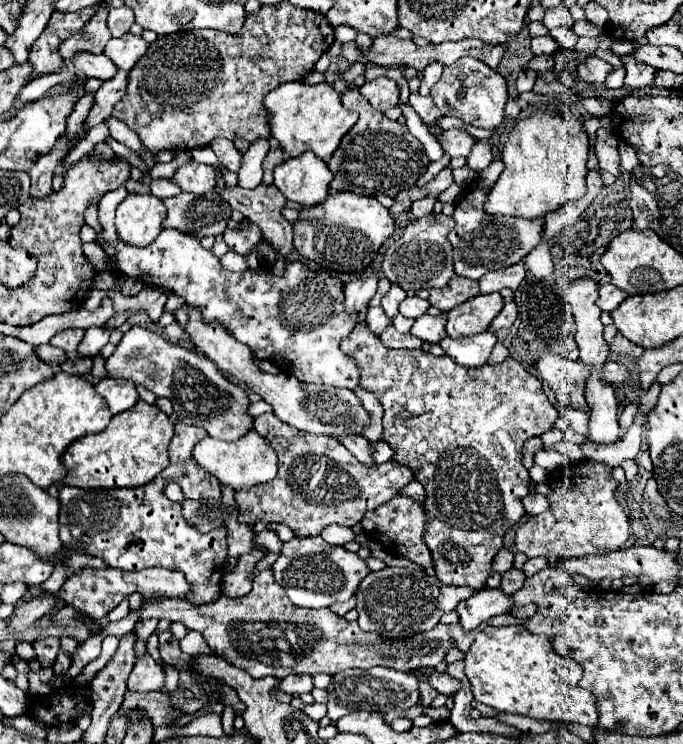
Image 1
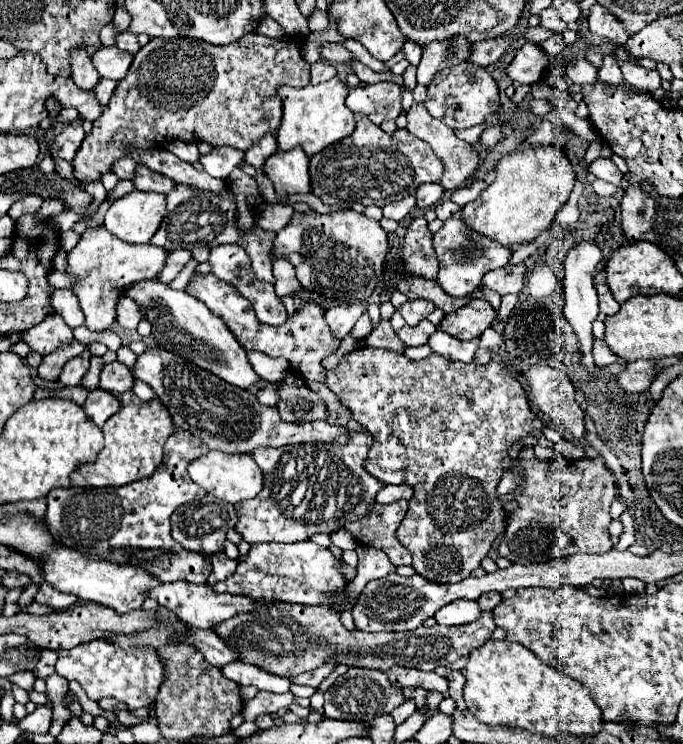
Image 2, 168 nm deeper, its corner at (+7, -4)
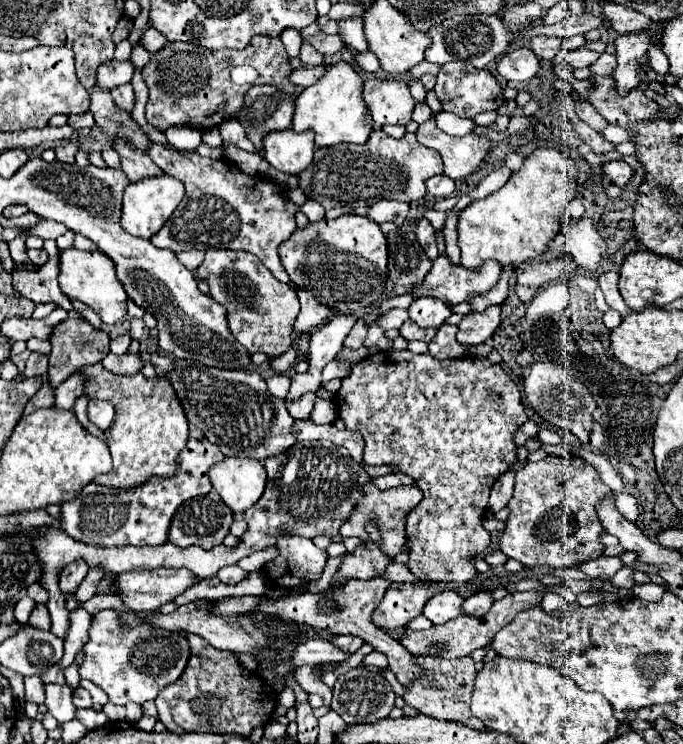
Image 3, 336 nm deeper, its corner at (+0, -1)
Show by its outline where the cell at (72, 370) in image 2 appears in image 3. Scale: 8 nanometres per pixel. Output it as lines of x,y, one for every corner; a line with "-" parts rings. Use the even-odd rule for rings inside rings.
75,372
65,382
61,382
55,388
55,406
57,408
73,408
75,400
83,394
83,384
85,384
85,376
81,376
79,372

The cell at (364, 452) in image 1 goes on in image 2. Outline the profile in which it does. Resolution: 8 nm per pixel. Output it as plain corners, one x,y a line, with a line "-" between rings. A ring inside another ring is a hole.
160,347
148,349
138,355
136,365
132,367
136,379
148,383
166,409
172,415
176,427
192,431
194,437
200,437
212,451
224,453
254,453
258,447
284,447
284,445
302,445
302,443
344,443
348,429
328,425
326,421
310,423
286,423
280,419
276,407
260,405
256,395
234,387
216,375
202,371
198,365
178,359
178,355
168,353

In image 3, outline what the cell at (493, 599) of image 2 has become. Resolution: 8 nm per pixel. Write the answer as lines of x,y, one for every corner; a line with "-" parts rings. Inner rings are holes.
477,592
465,600
463,610
465,614
471,614
471,616
483,616
493,606
493,602
495,600
491,592

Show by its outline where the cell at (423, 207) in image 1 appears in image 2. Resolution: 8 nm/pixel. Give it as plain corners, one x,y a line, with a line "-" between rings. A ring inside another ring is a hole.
422,183
416,191
416,207
432,207
444,195
444,187
440,183

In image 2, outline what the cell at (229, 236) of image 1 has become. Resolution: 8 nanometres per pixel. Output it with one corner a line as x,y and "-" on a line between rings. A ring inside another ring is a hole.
232,245
214,247
214,249
210,251
208,263
210,263
210,267
212,267
212,269
210,269
212,275
216,275
218,279
222,279
222,281
234,285
236,291
252,303
252,309
254,309
254,313
256,313
256,317
258,317
260,323
266,323
266,325
282,325
282,323
286,321
286,307
284,307
282,301
276,297
274,285
256,279
254,271
252,271
252,265
250,265
250,257
246,255
246,251
244,251
242,247
232,247

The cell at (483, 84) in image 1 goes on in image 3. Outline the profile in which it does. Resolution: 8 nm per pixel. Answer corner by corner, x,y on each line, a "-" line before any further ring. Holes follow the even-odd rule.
447,62
441,66
441,70
437,74
435,94
437,94
443,110
457,114
459,118
475,118
481,112
497,110
505,102
503,88
499,86
497,78
487,68
479,70
469,64
461,64
461,62

